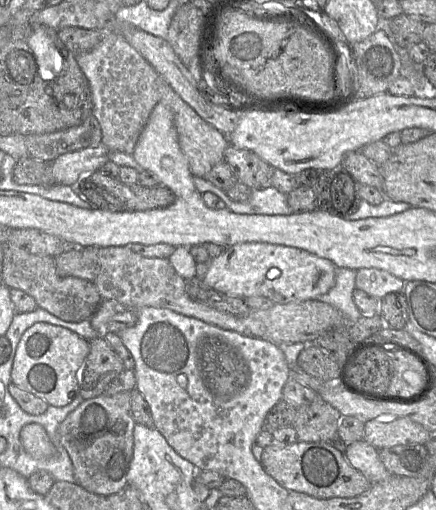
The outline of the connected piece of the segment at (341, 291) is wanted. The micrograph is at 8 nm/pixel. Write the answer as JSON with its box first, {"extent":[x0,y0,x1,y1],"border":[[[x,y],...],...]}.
{"extent":[319,268,363,323],"border":[[[337,268],[334,286],[327,294],[319,297],[321,301],[338,309],[350,323],[355,323],[363,315],[353,300],[355,274],[352,269]]]}

